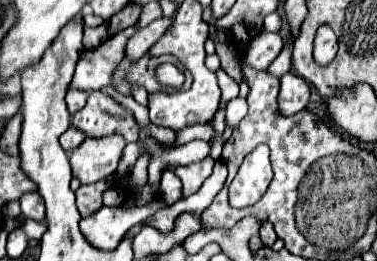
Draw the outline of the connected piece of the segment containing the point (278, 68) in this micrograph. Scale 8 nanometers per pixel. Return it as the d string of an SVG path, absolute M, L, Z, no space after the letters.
M289 35L288 42L285 44L282 52L276 57L276 61L268 67L268 73L270 75L274 73L274 77L282 77L284 73L288 73L288 69L291 66L293 44L296 38L293 35Z

